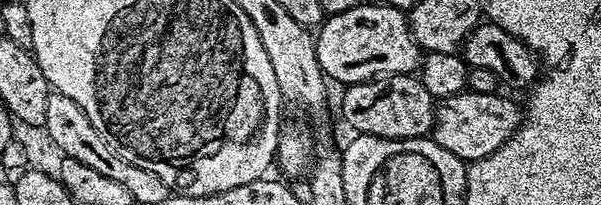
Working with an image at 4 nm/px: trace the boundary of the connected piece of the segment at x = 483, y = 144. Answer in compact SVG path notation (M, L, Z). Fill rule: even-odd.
M463 92L452 98L443 98L437 103L434 111L434 128L432 137L440 148L448 148L452 156L461 158L467 164L473 164L476 160L492 156L501 146L505 145L524 124L524 110L510 98L505 98L505 93L497 94L471 94Z

